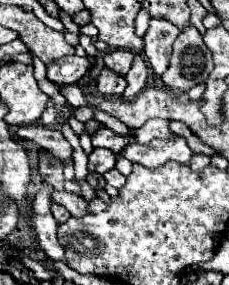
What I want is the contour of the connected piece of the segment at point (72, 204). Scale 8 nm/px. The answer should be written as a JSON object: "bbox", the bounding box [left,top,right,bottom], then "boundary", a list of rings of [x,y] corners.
{"bbox":[51,190,87,216],"boundary":[[[53,190],[51,192],[51,200],[55,204],[61,204],[67,208],[67,212],[71,216],[85,216],[85,210],[87,210],[87,200],[83,200],[79,194],[71,194],[71,192],[65,192],[65,190]]]}

